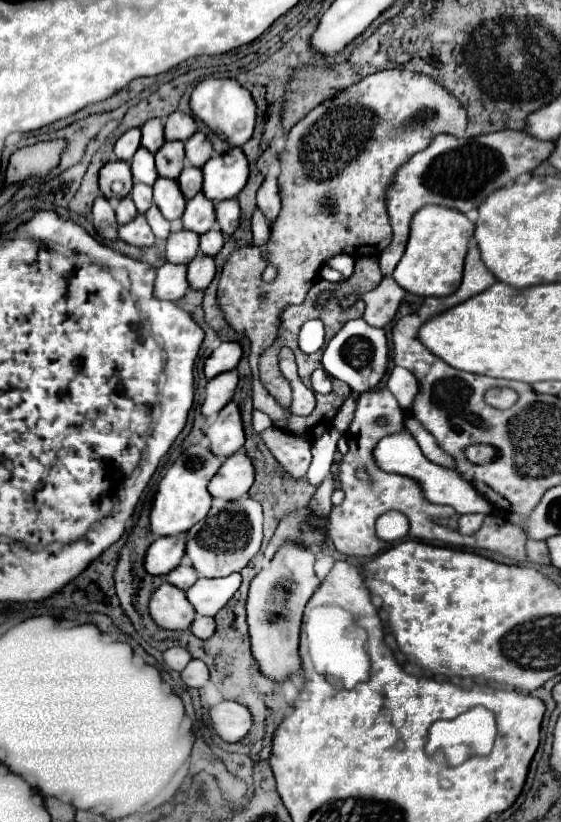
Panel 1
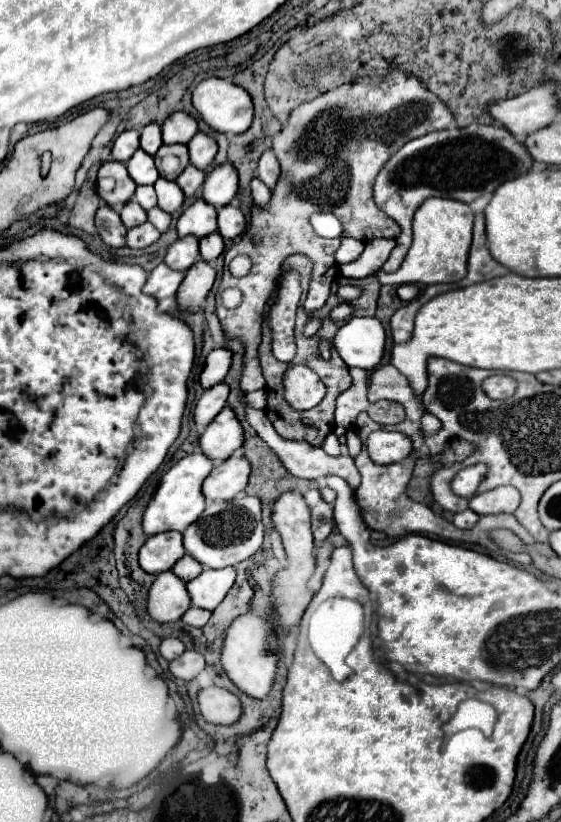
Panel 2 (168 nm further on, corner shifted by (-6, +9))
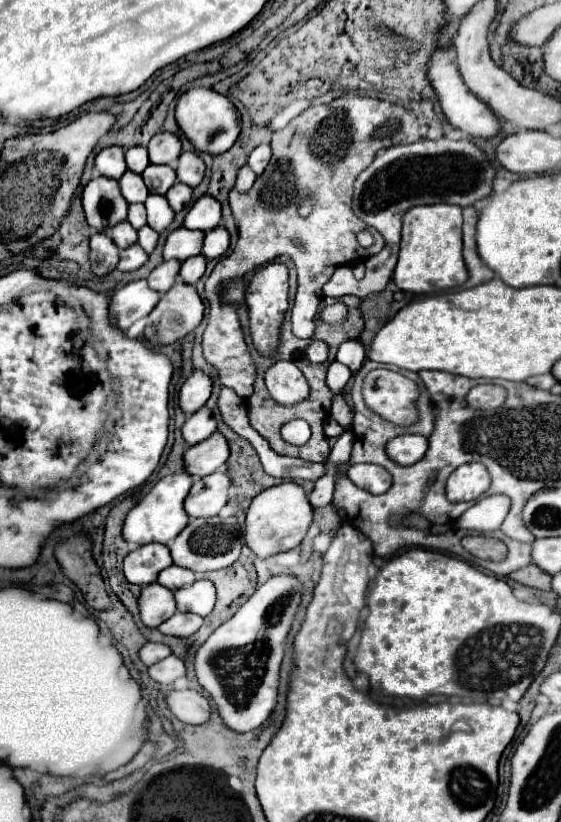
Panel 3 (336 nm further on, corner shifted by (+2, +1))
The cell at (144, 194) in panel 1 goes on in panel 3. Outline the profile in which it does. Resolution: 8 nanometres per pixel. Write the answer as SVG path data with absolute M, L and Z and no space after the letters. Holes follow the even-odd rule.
M141 202L137 204L129 204L129 214L127 214L127 220L131 222L133 228L141 228L147 224L147 214L145 214L145 206Z

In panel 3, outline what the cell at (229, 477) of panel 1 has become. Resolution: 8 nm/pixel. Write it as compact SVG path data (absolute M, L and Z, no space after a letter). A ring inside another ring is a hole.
M217 470L211 476L197 478L193 482L189 496L185 498L187 514L193 518L217 516L219 510L229 500L229 488L231 488L231 478L227 476L225 470Z

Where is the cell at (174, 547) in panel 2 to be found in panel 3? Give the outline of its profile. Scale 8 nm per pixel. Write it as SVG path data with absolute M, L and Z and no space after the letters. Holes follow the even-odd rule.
M145 544L125 556L123 572L131 584L141 586L157 582L159 572L171 564L173 560L165 544Z

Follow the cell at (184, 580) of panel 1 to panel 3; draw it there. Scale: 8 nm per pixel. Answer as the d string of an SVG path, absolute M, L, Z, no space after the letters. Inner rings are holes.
M173 564L173 566L165 568L165 570L159 574L159 580L157 580L157 582L175 592L175 590L179 590L179 588L189 586L189 584L195 582L195 580L197 580L197 574L195 574L195 572Z

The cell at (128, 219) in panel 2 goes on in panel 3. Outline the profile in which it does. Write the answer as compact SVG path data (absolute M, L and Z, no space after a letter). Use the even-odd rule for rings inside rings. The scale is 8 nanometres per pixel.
M127 220L119 222L119 226L113 226L113 228L109 230L109 236L113 238L113 242L115 242L119 248L127 248L127 246L131 246L131 244L137 242L137 230L135 230Z

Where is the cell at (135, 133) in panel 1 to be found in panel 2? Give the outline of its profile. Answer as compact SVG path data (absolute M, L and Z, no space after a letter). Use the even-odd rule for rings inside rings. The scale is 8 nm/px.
M127 130L127 132L119 134L117 140L113 142L111 156L113 156L113 160L127 162L135 154L137 148L139 148L139 132L137 130Z

